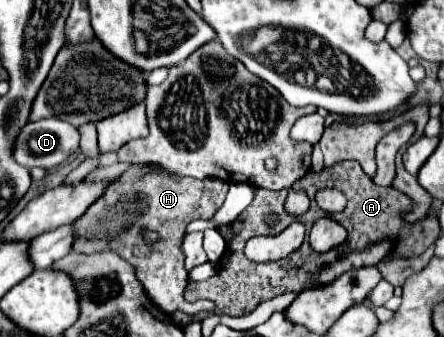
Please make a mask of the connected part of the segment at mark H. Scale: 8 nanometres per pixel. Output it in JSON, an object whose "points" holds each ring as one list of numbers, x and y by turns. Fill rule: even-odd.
{"points":[[132,164,118,180,114,180,104,196,96,200,82,218,74,222,76,226,76,242,74,250,78,252,102,252,116,250,122,258,126,258,134,270,138,280,142,282,146,294,154,300,158,308,166,314,180,310,190,316,199,312,211,311,215,304,209,300,199,300,191,304,184,300,182,292,186,288,186,270,184,270,184,252,182,240,186,234,186,226,192,220,212,220,218,208,222,206,228,192,228,184,220,180,190,180,190,178,174,178,164,168,146,168,140,164],[142,230,156,230,160,240,148,244,142,236]]}

